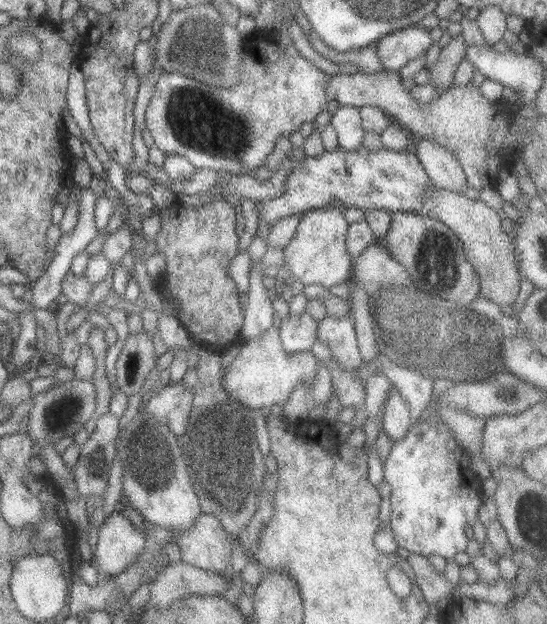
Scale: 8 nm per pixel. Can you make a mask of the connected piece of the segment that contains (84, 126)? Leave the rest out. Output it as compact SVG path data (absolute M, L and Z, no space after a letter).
M76 62L71 63L71 68L69 68L69 76L67 76L67 86L65 89L65 101L67 109L73 117L73 121L80 128L84 138L88 140L97 160L101 163L102 169L106 170L110 156L98 143L96 136L92 132L87 107L85 106L84 80Z

